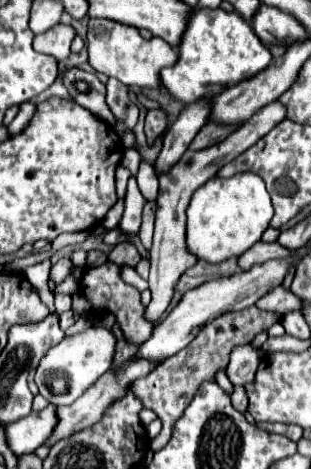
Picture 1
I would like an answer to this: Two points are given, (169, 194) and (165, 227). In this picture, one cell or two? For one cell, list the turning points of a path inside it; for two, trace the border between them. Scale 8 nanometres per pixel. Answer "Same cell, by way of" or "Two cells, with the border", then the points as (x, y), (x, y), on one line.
Same cell, by way of (167, 211)

